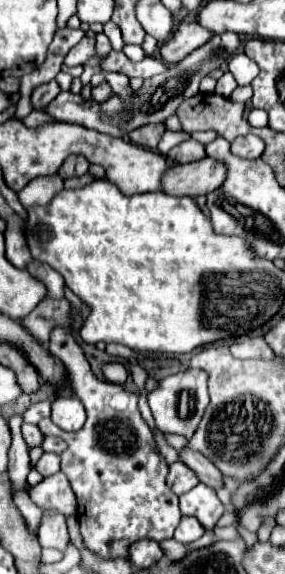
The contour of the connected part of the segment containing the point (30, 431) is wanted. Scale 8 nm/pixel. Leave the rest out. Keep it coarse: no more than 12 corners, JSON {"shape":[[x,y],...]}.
{"shape":[[24,423],[22,435],[28,447],[42,445],[44,435],[36,425]]}

